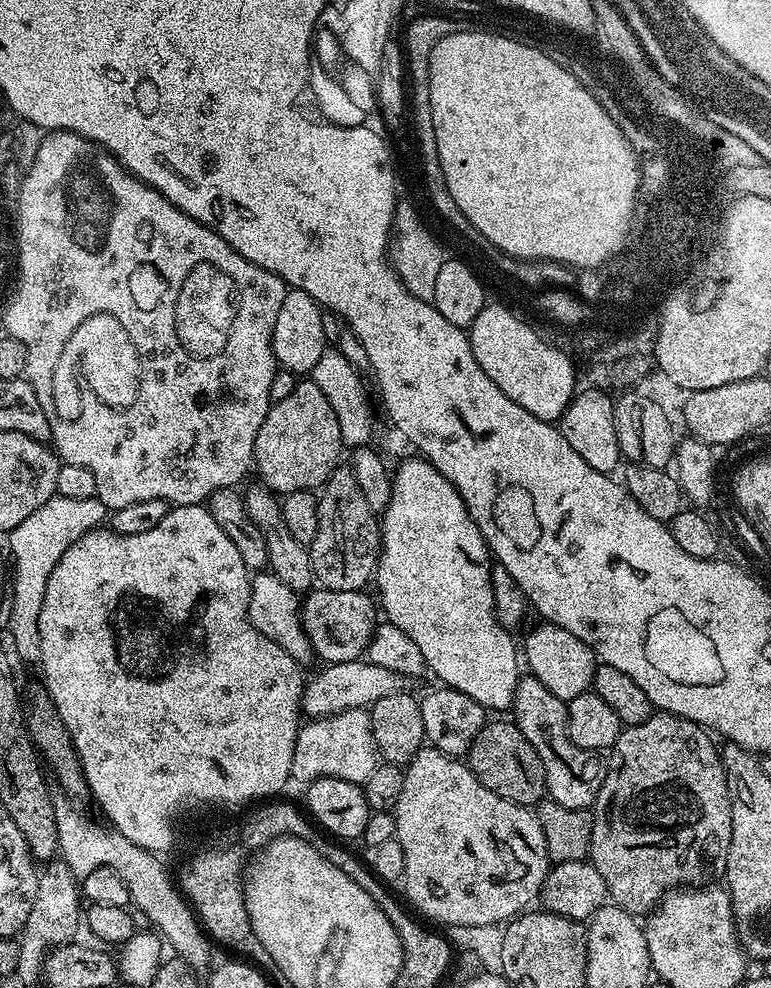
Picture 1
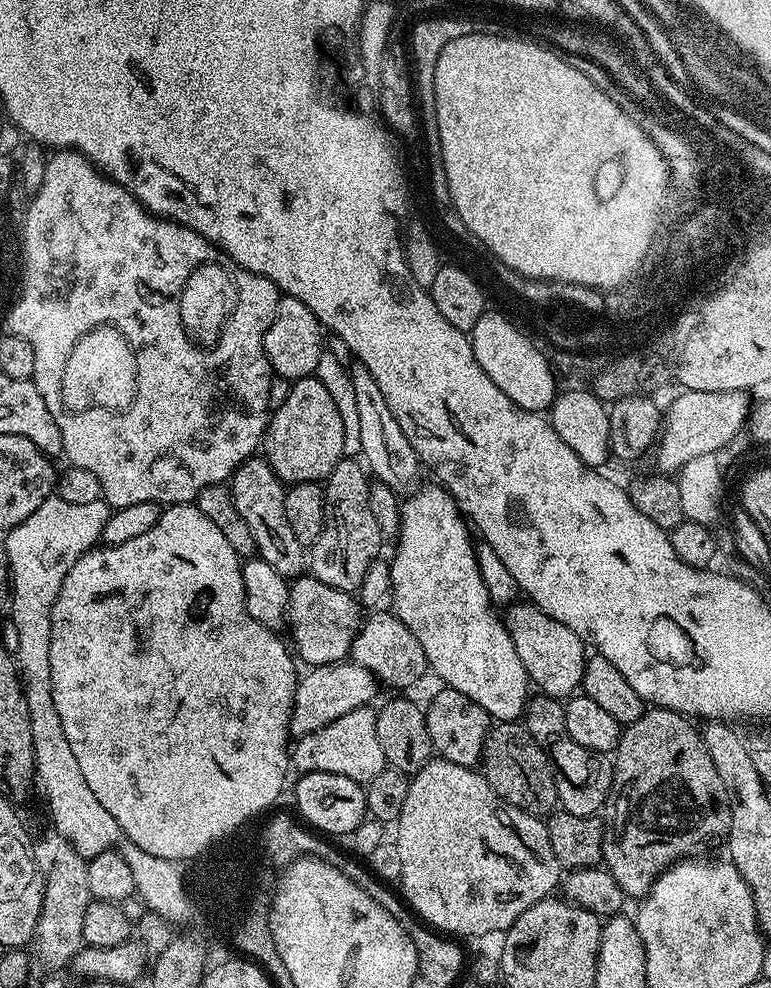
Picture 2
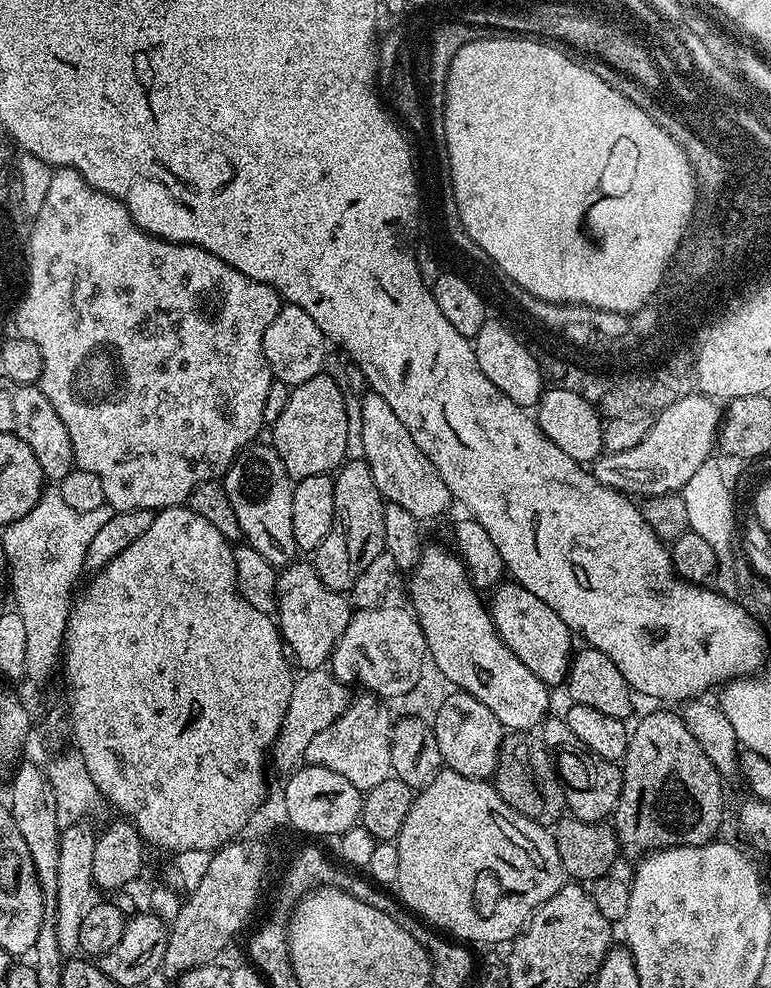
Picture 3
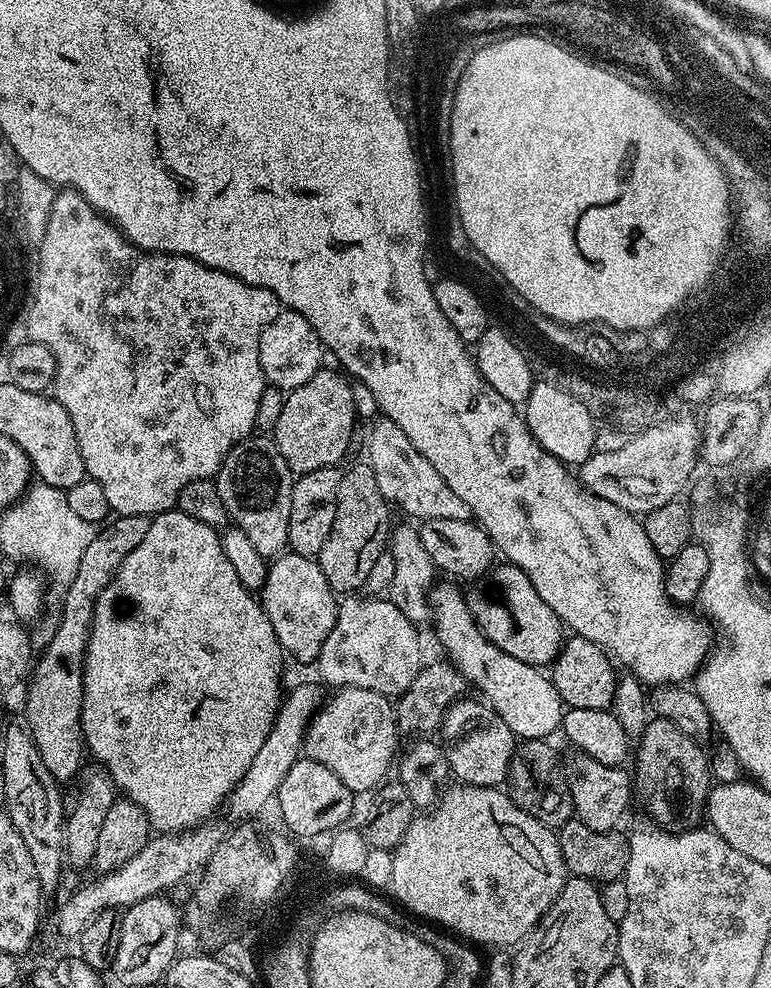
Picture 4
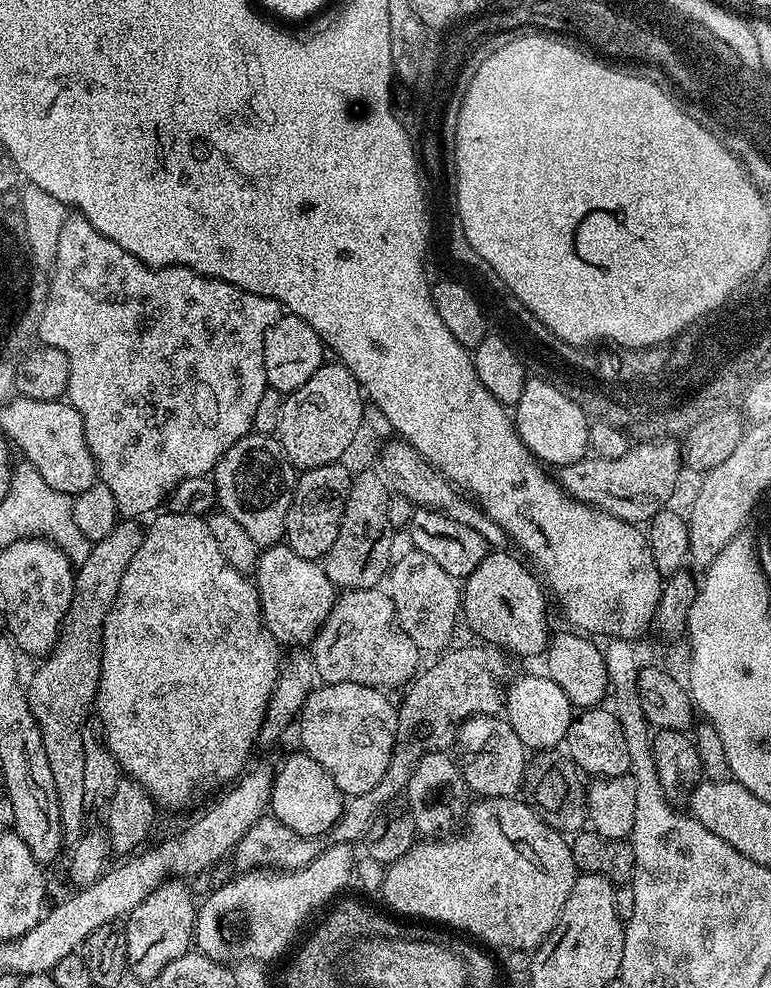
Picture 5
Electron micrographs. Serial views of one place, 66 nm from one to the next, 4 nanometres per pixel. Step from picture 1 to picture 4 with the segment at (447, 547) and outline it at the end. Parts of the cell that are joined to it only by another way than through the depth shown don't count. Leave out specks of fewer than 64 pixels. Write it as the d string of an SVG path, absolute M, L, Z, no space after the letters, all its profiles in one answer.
M437 583L431 589L430 607L436 636L448 651L447 659L463 674L469 685L476 684L488 707L497 712L517 738L525 741L551 737L551 732L561 727L566 711L566 705L551 679L533 664L518 662L518 658L510 658L510 654L490 643L476 625L465 593L460 593L455 583L444 583L448 584Z

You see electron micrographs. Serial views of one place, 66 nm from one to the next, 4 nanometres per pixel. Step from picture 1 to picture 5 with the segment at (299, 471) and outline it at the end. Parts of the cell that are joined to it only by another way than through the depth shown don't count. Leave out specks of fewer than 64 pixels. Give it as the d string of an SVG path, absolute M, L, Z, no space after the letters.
M339 362L321 364L318 370L314 370L314 374L310 374L310 378L306 378L306 382L302 382L302 386L298 386L298 390L287 393L282 402L282 418L278 418L275 435L292 467L307 470L339 462L346 446L350 446L350 438L354 438L356 431L365 423L364 404L366 405L366 397L360 383L356 381L354 374L350 374L348 367Z

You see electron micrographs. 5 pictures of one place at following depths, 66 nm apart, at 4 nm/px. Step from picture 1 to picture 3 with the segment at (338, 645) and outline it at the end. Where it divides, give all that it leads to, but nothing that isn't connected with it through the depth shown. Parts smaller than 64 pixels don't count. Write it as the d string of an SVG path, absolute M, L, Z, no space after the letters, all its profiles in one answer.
M293 562L279 569L274 616L291 659L304 670L324 668L331 661L338 638L342 638L351 622L354 608L345 593L336 592L322 582L311 563L300 563Z

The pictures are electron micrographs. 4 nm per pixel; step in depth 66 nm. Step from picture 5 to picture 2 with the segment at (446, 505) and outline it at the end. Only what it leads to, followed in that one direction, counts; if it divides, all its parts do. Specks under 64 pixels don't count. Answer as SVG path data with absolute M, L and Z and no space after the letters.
M357 359L349 363L348 371L356 397L359 417L361 457L371 472L371 475L384 485L390 486L399 496L406 496L414 492L419 485L422 465L416 451L410 446L409 439L402 432L398 420L394 418L393 411L382 398L382 390L374 382L374 376L365 364Z

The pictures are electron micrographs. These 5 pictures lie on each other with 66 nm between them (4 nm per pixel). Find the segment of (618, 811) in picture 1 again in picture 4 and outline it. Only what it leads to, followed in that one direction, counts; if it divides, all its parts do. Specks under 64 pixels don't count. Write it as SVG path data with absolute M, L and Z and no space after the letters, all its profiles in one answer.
M659 718L649 719L646 730L638 737L640 749L635 749L636 772L634 780L638 785L638 792L644 795L644 800L648 803L648 812L653 821L661 828L666 828L670 832L689 832L692 828L701 827L705 819L705 808L707 806L708 794L714 787L712 772L708 769L708 756L703 752L701 745L694 738L682 734L674 722Z

